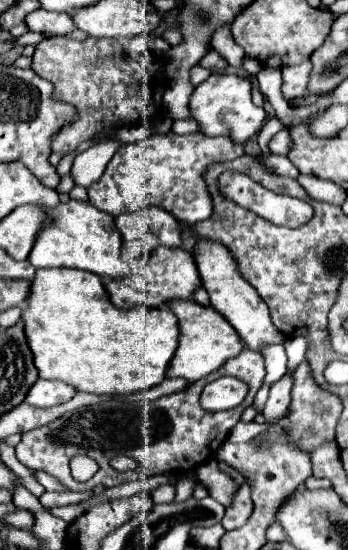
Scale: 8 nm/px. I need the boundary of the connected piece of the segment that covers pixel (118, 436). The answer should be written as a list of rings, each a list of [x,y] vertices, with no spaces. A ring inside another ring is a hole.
[[[244,348],[236,358],[228,360],[222,368],[208,374],[206,378],[190,384],[190,388],[184,392],[162,396],[154,402],[136,402],[136,404],[120,402],[120,400],[106,400],[94,406],[84,406],[74,412],[68,412],[60,416],[58,420],[24,434],[22,442],[16,446],[16,456],[26,468],[44,470],[46,474],[54,476],[62,486],[66,486],[72,492],[92,490],[96,486],[112,488],[128,480],[148,478],[154,474],[154,470],[156,474],[192,472],[200,464],[208,462],[214,456],[214,452],[224,444],[230,428],[240,420],[242,412],[254,402],[254,396],[260,390],[264,376],[266,376],[266,368],[264,368],[262,354]],[[220,376],[236,376],[238,380],[246,382],[250,388],[248,396],[244,398],[240,406],[232,410],[206,412],[198,402],[202,388]],[[78,454],[90,456],[100,466],[94,478],[86,484],[76,482],[70,474],[70,460]],[[120,454],[136,458],[138,468],[130,472],[114,470],[110,466],[110,460]]]

